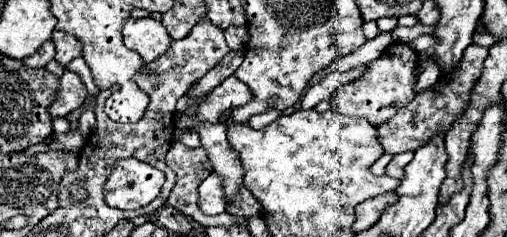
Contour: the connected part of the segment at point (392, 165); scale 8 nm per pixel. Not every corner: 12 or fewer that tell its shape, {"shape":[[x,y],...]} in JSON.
{"shape":[[398,153],[386,167],[386,175],[404,179],[404,165],[414,153]]}

